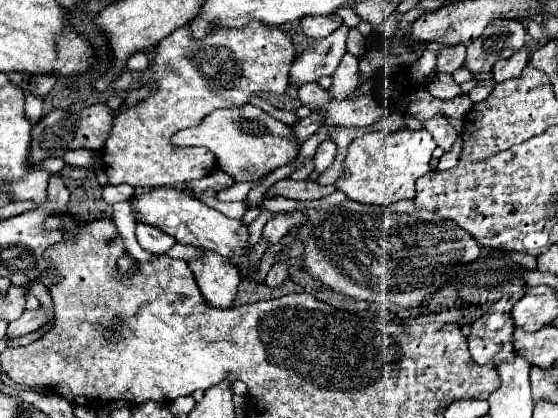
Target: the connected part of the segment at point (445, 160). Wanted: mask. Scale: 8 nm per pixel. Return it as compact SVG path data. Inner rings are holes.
M458 135L456 145L452 145L452 149L440 157L436 169L442 171L442 169L450 169L450 167L454 167L454 165L458 163L458 159L460 159L460 149L462 149L462 141L460 141L460 135Z

